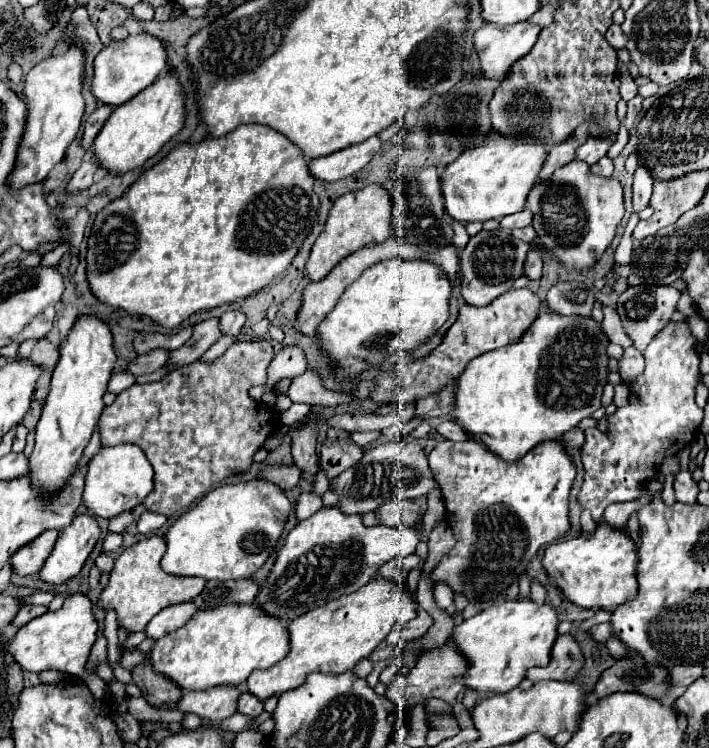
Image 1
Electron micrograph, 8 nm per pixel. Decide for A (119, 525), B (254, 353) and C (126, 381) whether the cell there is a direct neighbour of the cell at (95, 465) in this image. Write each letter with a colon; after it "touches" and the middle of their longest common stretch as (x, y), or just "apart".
A: touches (120, 513)
B: touches (145, 457)
C: apart

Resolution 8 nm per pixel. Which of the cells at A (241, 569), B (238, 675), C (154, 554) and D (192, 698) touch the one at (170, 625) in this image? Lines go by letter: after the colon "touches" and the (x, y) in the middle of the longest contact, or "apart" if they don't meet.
A: apart
B: touches (177, 629)
C: touches (163, 609)
D: apart

